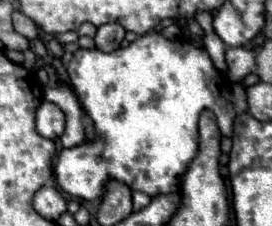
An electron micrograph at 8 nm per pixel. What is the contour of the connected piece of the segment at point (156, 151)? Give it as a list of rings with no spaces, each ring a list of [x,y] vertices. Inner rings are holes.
[[[159,32],[139,36],[127,48],[115,52],[99,52],[79,48],[67,64],[75,94],[83,102],[83,108],[95,122],[95,140],[85,142],[79,148],[61,150],[53,174],[59,188],[71,196],[83,200],[95,200],[103,194],[111,176],[123,180],[131,190],[145,190],[149,196],[179,192],[181,176],[197,152],[197,120],[201,110],[211,110],[217,116],[217,126],[223,136],[231,136],[235,110],[231,104],[229,88],[223,94],[223,78],[213,66],[205,48],[195,48],[185,38],[163,38]]]

